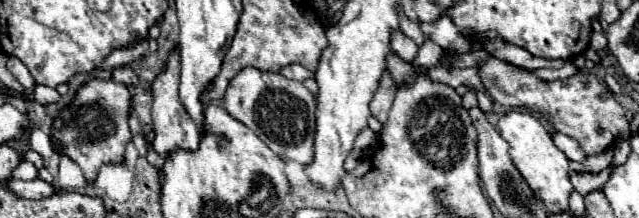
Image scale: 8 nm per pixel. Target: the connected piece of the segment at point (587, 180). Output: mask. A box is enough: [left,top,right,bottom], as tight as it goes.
[571,166,613,196]

